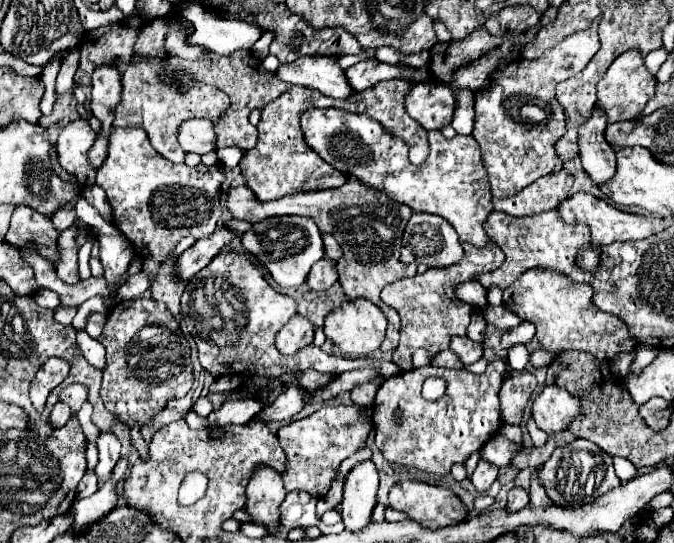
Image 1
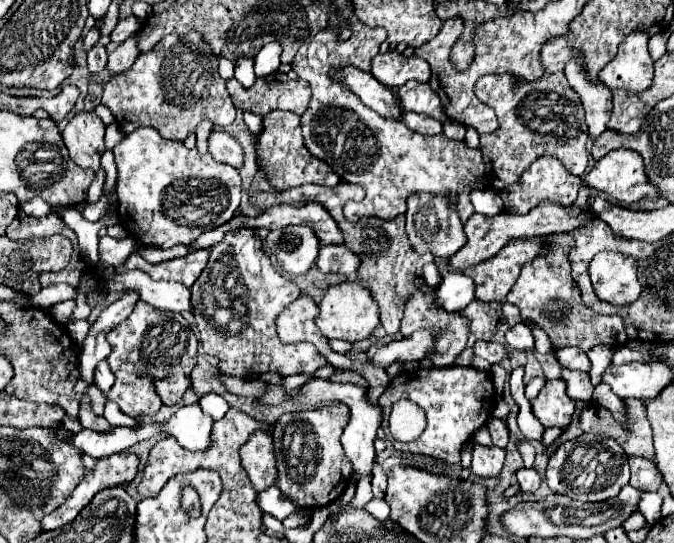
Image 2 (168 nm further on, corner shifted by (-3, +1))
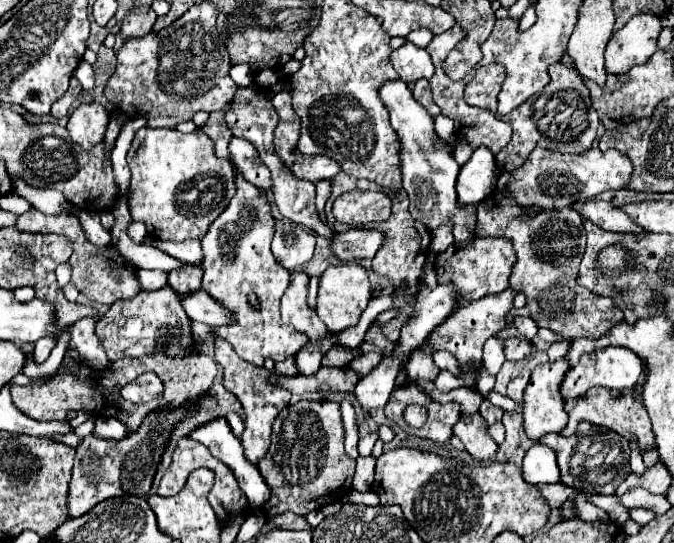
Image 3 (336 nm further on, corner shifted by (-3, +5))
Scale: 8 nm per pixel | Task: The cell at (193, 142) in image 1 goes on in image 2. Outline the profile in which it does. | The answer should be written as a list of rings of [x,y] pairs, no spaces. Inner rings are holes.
[[[213,129],[207,137],[207,147],[209,147],[209,153],[213,155],[215,161],[227,163],[233,167],[243,165],[243,149],[227,131]]]

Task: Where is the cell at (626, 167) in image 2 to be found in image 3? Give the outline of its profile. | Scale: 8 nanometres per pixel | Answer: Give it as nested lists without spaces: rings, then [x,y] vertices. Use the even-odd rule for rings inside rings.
[[[591,147],[581,155],[535,149],[527,157],[527,161],[513,175],[509,175],[507,189],[509,195],[523,207],[537,205],[545,209],[563,209],[577,201],[587,201],[609,189],[625,189],[631,171],[633,167],[627,155],[621,155],[617,149],[609,149],[603,153],[599,147]]]

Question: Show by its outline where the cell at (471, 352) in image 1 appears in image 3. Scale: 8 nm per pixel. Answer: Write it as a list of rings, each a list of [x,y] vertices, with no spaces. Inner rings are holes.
[[[509,337],[505,339],[505,357],[509,361],[521,361],[521,359],[527,359],[533,351],[533,343],[531,341],[525,341],[521,337]]]

